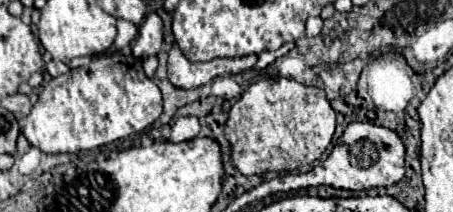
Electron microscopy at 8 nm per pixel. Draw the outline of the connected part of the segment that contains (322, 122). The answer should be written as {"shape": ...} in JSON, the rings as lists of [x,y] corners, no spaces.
{"shape":[[[266,78],[248,86],[232,106],[226,136],[232,144],[232,160],[244,176],[266,172],[290,172],[318,160],[328,148],[336,128],[336,114],[324,90],[304,86],[292,78]]]}

